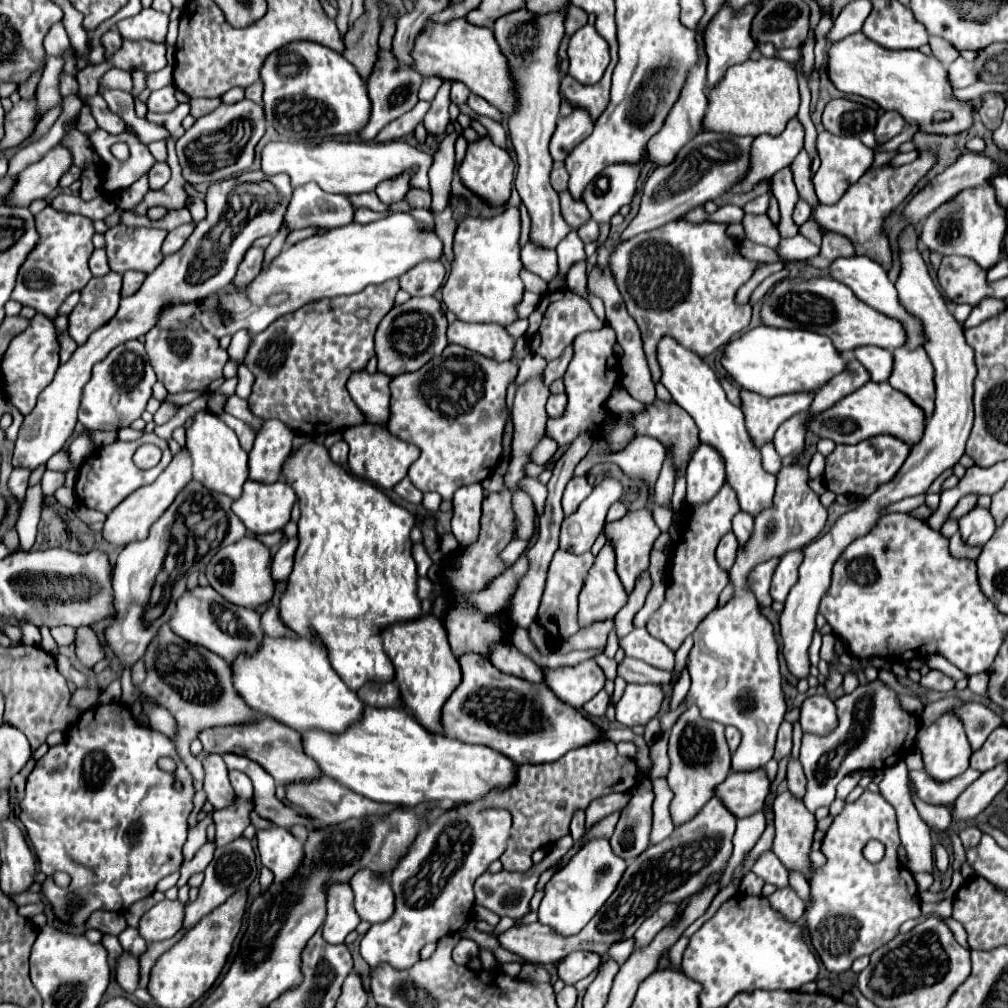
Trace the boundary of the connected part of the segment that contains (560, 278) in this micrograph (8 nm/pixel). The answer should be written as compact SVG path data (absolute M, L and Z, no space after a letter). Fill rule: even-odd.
M573 230L559 246L557 246L557 256L559 256L559 272L555 280L548 284L548 292L559 290L565 286L566 275L569 268L581 260L585 260L585 250L583 250L583 242L577 236L577 232Z

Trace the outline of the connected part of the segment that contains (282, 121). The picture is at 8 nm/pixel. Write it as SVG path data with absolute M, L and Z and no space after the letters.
M293 42L267 56L261 68L267 122L285 138L307 142L359 132L371 116L367 86L337 52L317 42Z

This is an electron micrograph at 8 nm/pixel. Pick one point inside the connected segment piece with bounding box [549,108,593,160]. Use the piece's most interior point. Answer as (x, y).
(570, 131)

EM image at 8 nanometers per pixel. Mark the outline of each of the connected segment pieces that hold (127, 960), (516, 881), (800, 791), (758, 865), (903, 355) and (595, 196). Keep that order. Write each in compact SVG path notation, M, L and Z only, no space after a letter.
M125 952L125 954L117 960L115 968L117 968L117 982L119 982L119 986L121 986L125 992L133 994L133 992L137 990L137 982L139 982L139 958L129 956L129 954Z
M567 834L567 836L563 836L561 840L557 840L557 844L553 844L553 850L539 862L539 864L533 864L533 868L531 870L527 870L527 872L507 872L507 870L501 870L499 874L489 874L489 872L485 872L481 878L477 878L477 902L475 904L479 904L479 906L483 906L483 908L487 908L487 910L491 910L491 912L495 912L497 916L509 916L509 918L513 918L515 922L521 922L529 912L531 912L531 908L529 908L529 902L531 902L531 898L533 898L533 894L535 894L535 886L537 886L537 880L539 880L539 876L545 872L545 870L549 870L551 866L555 866L563 856L565 856L565 852L569 850L573 846L573 838L571 838L571 834Z
M789 758L789 768L787 768L787 786L789 786L789 792L793 796L797 796L799 800L803 800L805 796L805 774L803 774L803 768L799 764L799 760L793 760Z
M771 850L763 852L763 854L755 860L751 872L757 874L759 878L763 878L763 880L769 882L769 884L775 884L777 888L789 886L789 872L785 870L785 866L781 864L781 860L779 860Z
M897 348L893 354L895 354L895 366L889 384L895 390L909 396L911 402L925 412L925 418L931 418L935 384L933 384L933 364L925 348L915 350Z
M645 154L639 164L611 164L599 174L609 180L607 190L585 190L583 202L589 206L595 222L609 222L621 206L631 204L639 174L647 160L649 154Z

